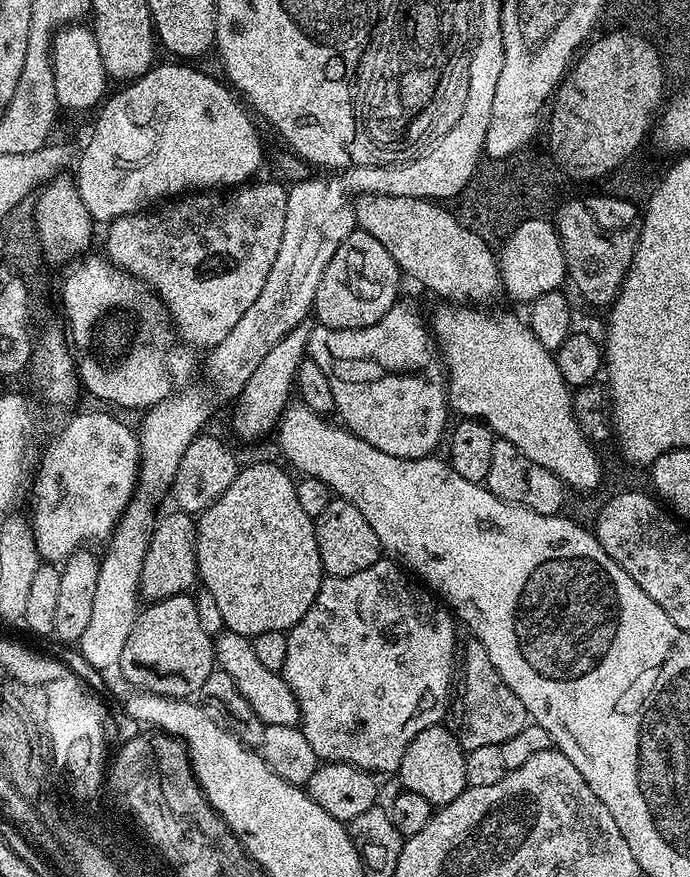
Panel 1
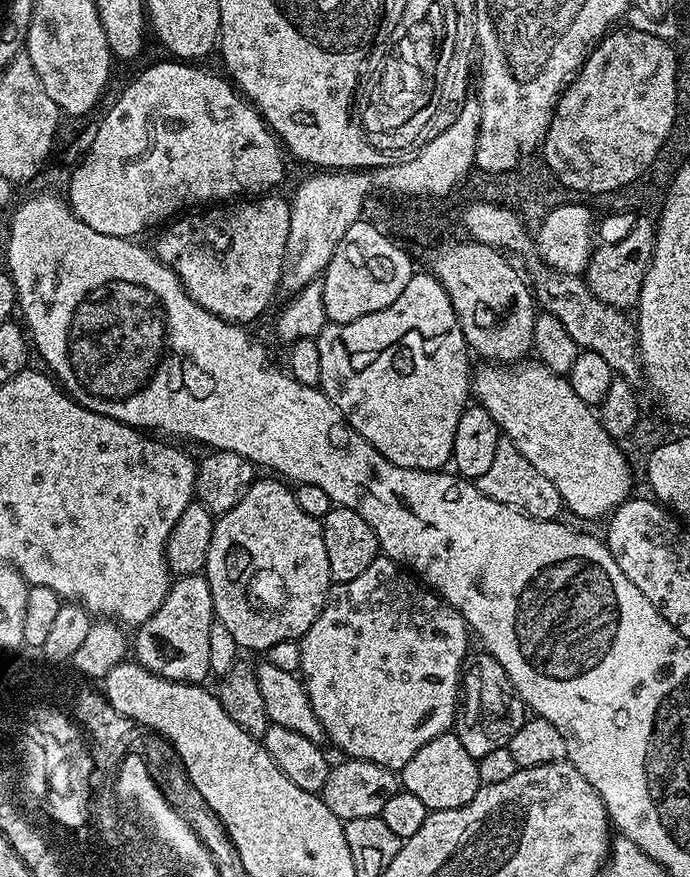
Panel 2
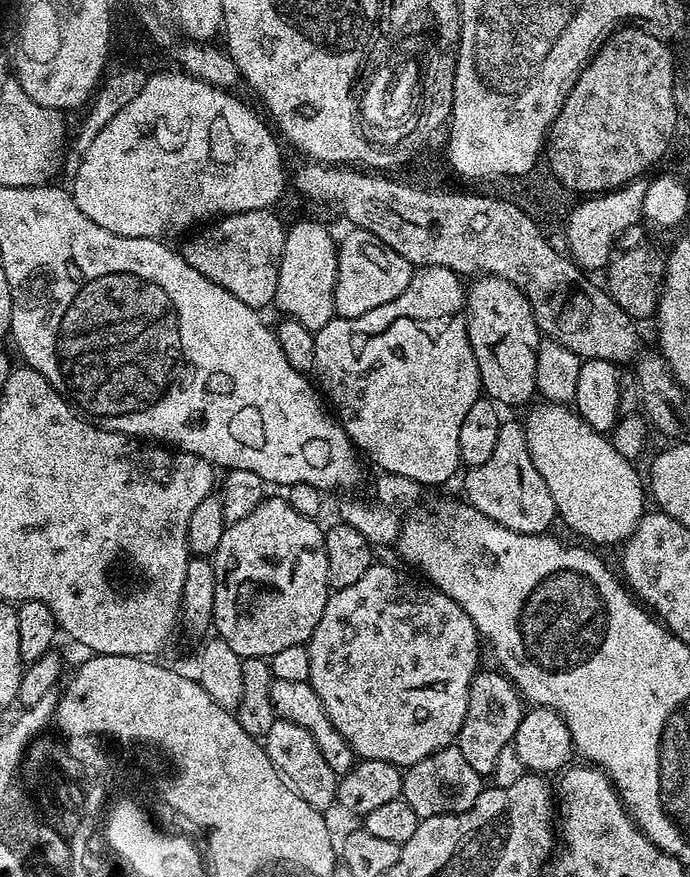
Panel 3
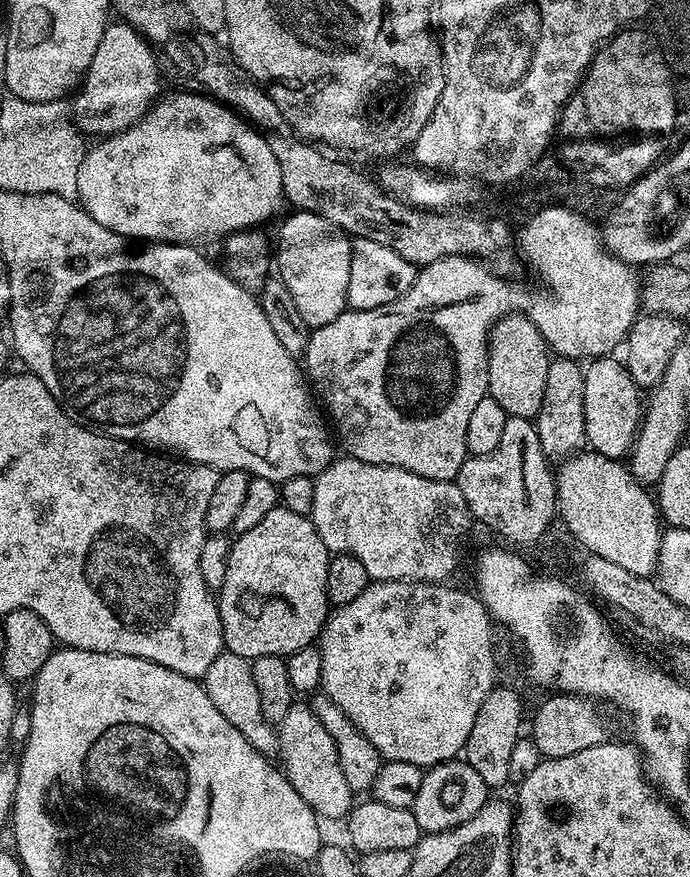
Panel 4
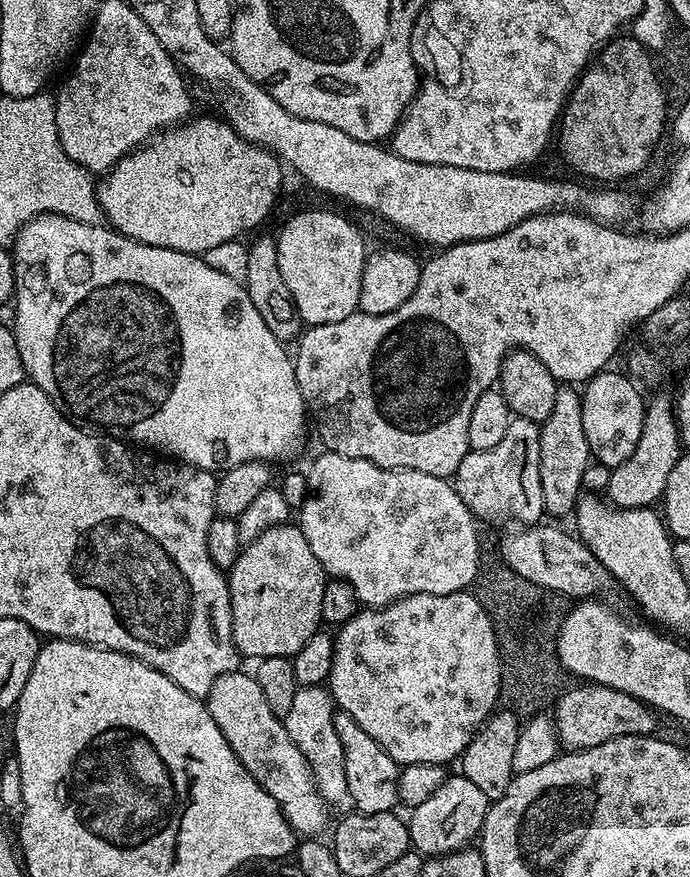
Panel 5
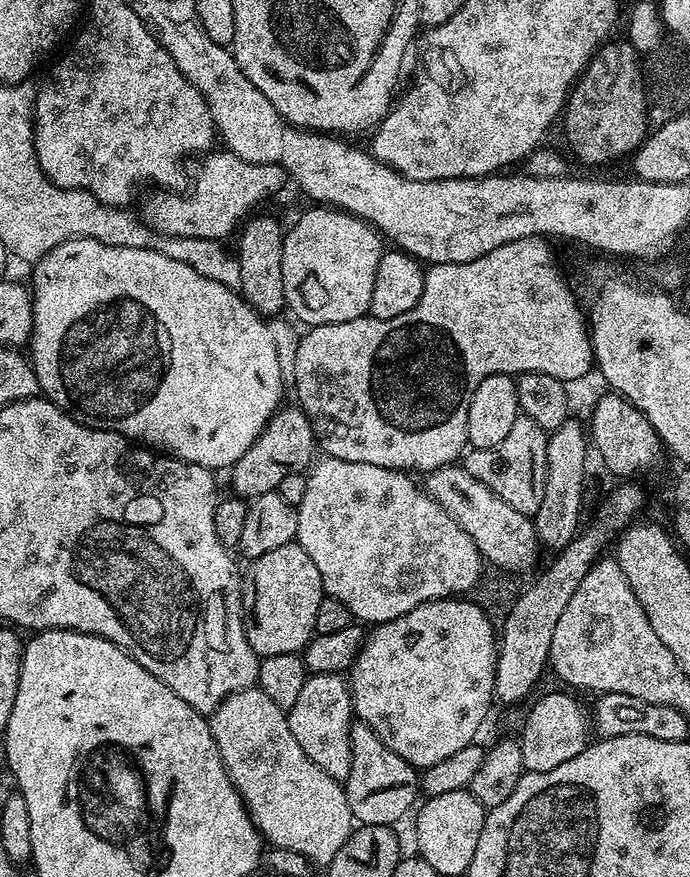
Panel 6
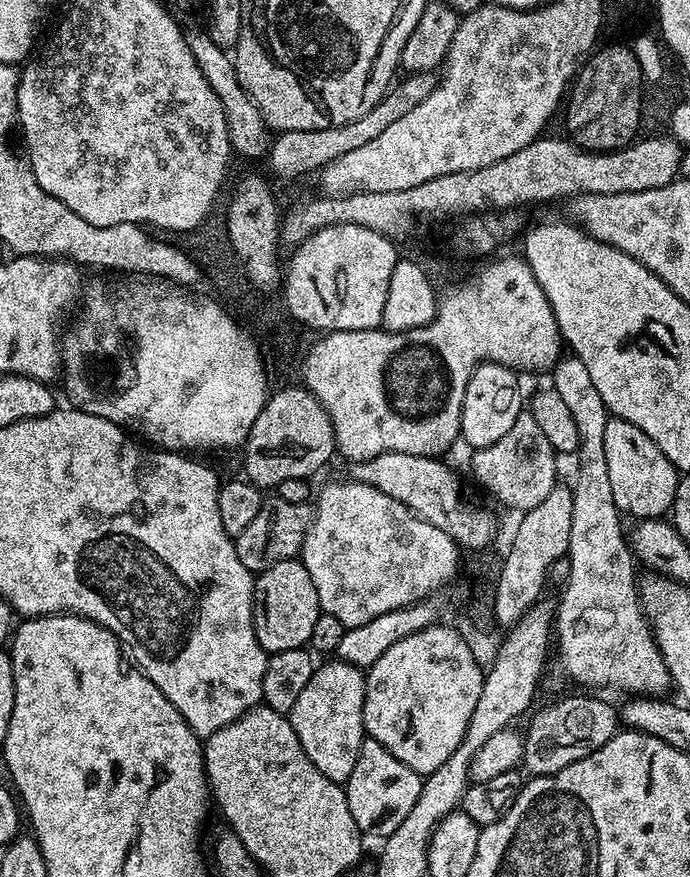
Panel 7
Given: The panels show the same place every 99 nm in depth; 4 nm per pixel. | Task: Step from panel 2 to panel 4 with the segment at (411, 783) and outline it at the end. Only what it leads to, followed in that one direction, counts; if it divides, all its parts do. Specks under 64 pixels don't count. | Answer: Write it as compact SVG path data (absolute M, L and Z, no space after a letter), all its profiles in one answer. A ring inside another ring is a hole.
M457 758L447 760L445 764L434 764L425 771L422 786L418 786L418 798L414 798L411 810L414 818L418 818L421 833L445 832L454 826L462 826L462 822L470 822L470 818L474 818L489 799L490 790L474 771L474 766Z

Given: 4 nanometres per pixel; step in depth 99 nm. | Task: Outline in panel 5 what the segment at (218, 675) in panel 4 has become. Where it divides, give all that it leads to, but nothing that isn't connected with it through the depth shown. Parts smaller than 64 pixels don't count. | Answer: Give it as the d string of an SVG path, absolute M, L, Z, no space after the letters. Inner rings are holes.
M243 670L222 674L222 678L210 686L206 703L218 730L222 730L222 738L226 738L242 766L246 766L250 775L268 791L270 798L278 802L292 831L304 838L319 837L320 831L328 824L330 809L316 793L316 783L306 758L302 758L302 750L290 742L283 719L270 710L255 675L248 673L247 676Z

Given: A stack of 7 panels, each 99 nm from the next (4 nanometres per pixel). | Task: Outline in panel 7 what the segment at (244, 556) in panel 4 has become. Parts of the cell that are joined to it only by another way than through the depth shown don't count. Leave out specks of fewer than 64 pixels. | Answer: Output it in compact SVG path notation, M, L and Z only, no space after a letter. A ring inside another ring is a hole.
M297 558L274 562L274 566L259 573L255 581L252 599L254 634L265 652L271 654L305 647L310 634L314 634L314 622L318 622L321 611L318 590L314 590L310 570L306 570L304 561Z

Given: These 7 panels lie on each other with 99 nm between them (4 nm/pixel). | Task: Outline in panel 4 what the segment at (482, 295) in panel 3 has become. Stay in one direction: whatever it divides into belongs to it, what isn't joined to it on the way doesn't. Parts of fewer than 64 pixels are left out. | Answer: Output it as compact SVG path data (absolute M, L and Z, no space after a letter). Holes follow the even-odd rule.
M511 312L492 325L488 333L488 395L506 410L508 417L532 420L542 410L549 359L549 346L529 316Z

